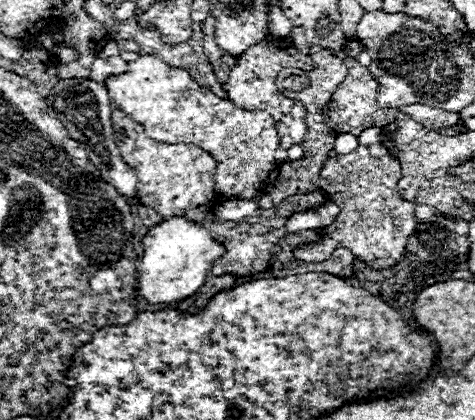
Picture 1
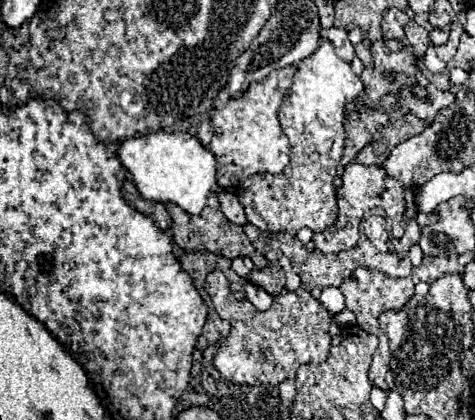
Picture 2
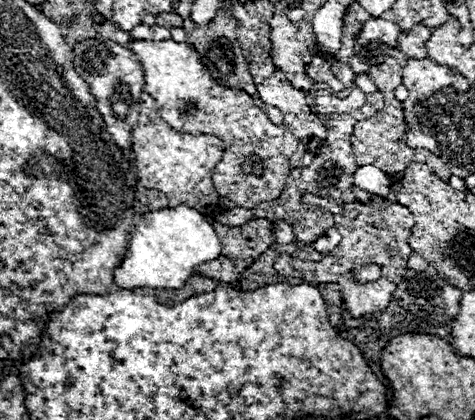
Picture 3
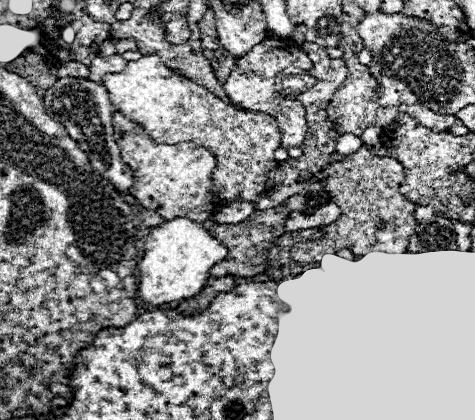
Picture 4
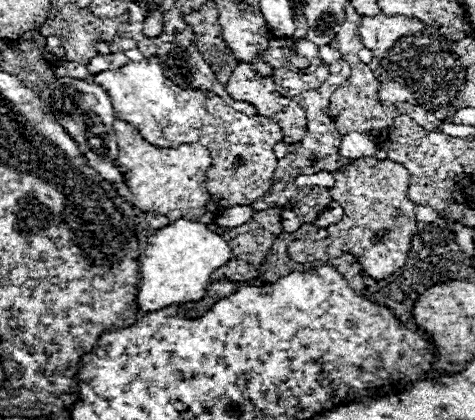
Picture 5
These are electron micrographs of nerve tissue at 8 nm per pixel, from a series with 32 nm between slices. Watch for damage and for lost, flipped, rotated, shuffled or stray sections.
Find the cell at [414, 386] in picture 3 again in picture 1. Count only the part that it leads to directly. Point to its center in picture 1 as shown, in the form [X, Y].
[467, 319]

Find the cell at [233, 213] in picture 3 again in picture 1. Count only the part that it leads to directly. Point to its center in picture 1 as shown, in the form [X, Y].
[232, 210]

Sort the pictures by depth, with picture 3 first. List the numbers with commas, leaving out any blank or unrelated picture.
3, 5, 2, 4, 1

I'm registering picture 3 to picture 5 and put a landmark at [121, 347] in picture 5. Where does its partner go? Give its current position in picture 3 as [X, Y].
[89, 312]

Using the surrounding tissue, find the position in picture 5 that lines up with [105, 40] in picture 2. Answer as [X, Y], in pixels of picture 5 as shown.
[37, 289]

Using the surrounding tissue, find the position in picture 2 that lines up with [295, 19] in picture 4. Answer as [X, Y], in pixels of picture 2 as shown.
[437, 211]

